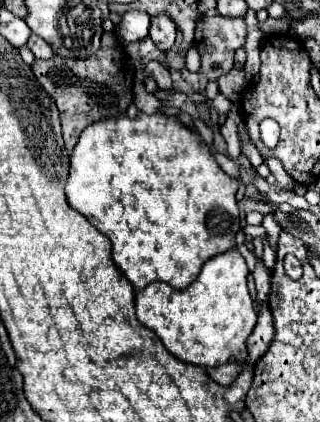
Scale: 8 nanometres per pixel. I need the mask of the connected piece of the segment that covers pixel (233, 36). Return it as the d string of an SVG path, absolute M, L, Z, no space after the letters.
M201 18L195 28L201 52L201 72L207 80L217 80L233 66L233 54L245 44L247 28L243 18Z

